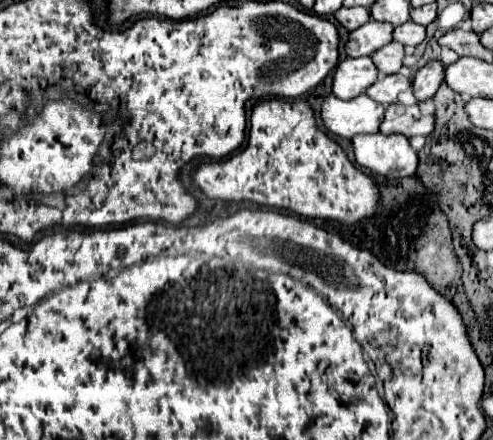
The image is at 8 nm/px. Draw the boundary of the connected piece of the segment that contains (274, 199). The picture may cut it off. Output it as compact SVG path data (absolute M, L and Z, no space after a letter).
M263 101L253 107L249 143L229 161L203 163L195 175L195 185L207 197L223 201L253 201L257 206L287 209L301 217L321 217L353 225L371 217L379 191L371 177L357 169L343 149L321 133L315 125L309 103Z

